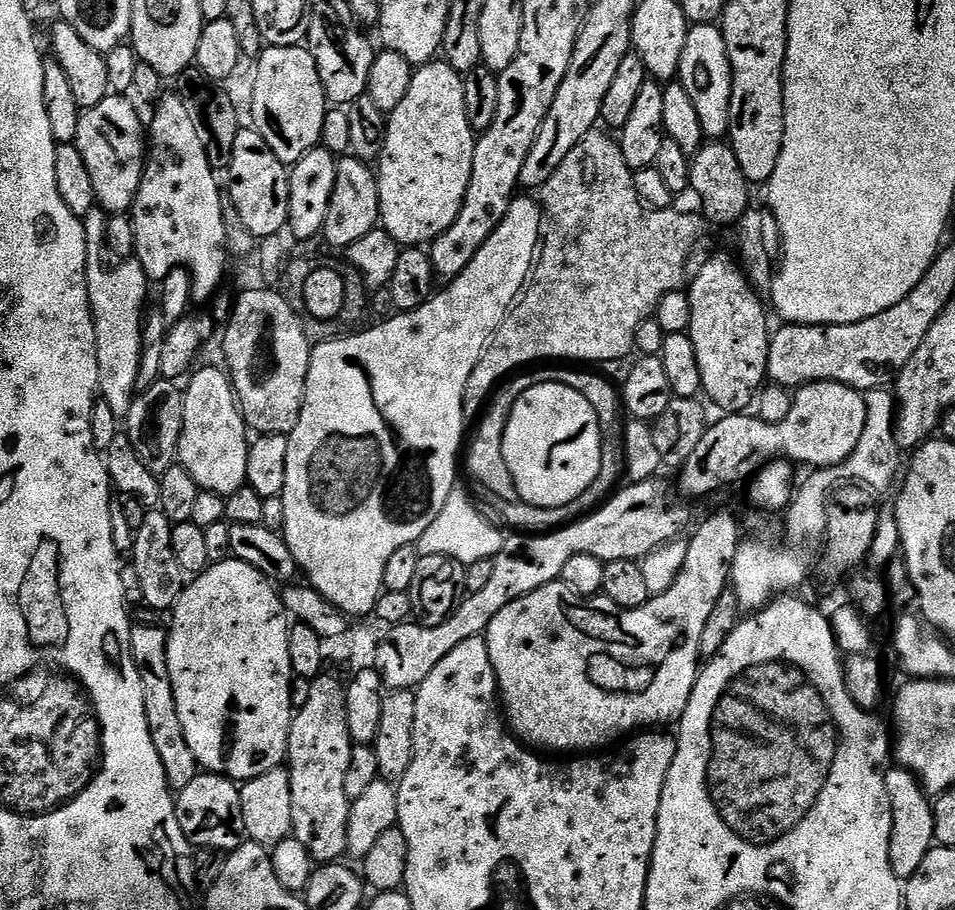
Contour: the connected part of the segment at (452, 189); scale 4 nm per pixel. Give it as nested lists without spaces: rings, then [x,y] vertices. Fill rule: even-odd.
[[[440,58],[433,59],[413,71],[402,102],[398,102],[396,109],[387,117],[376,177],[380,195],[380,224],[401,246],[427,245],[447,232],[460,217],[460,209],[468,195],[468,183],[472,180],[472,159],[477,141],[474,132],[472,136],[474,124],[470,119],[468,99],[464,96],[465,87],[461,73],[451,63],[444,61],[443,64]]]

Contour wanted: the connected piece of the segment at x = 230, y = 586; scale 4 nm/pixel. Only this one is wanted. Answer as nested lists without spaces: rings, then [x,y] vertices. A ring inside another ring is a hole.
[[[227,558],[209,563],[203,572],[195,577],[192,585],[185,587],[176,597],[171,609],[172,629],[167,629],[168,645],[166,646],[166,662],[168,663],[168,681],[172,687],[172,701],[178,714],[178,722],[184,731],[186,742],[194,754],[197,765],[201,769],[217,776],[227,776],[228,779],[237,782],[247,782],[260,773],[271,768],[281,767],[285,763],[288,754],[288,739],[290,738],[290,726],[294,715],[294,703],[292,704],[292,642],[290,639],[290,620],[286,615],[279,591],[275,592],[273,581],[269,580],[254,566],[235,558]]]

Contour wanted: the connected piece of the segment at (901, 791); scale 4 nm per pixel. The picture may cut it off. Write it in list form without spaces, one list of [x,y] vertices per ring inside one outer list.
[[[893,766],[887,769],[884,772],[884,783],[888,789],[888,807],[892,813],[892,837],[888,843],[890,866],[901,882],[907,882],[914,870],[918,870],[922,864],[922,858],[926,858],[928,851],[934,847],[934,804],[929,793],[921,788],[916,775],[907,768]]]

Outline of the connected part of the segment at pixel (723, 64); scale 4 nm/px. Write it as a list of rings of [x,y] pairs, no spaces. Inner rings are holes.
[[[696,22],[688,29],[684,48],[680,51],[678,83],[690,94],[690,102],[698,112],[700,131],[708,138],[724,138],[728,135],[728,107],[732,101],[732,67],[728,61],[728,51],[724,45],[723,31],[712,22]]]

